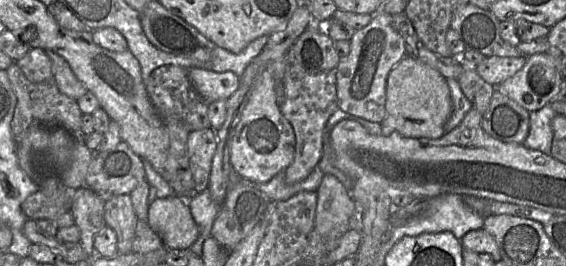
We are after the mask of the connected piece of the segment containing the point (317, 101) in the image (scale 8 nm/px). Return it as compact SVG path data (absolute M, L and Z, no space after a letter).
M289 63L283 83L285 101L280 111L292 125L296 140L294 160L285 170L285 181L289 185L294 185L304 181L318 167L325 153L327 123L331 115L339 110L336 70L311 74L302 67Z

